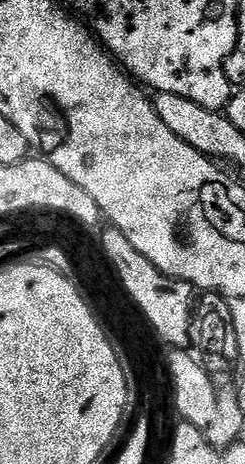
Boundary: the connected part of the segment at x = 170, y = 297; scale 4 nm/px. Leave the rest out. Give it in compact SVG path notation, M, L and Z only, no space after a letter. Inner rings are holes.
M106 227L103 237L104 249L112 257L113 265L116 265L120 276L124 277L125 284L129 286L129 291L133 292L138 303L142 304L142 308L149 312L149 317L154 324L157 324L158 331L167 340L171 340L173 345L188 347L191 342L191 329L195 317L195 289L193 285L188 284L185 280L174 280L172 276L160 272L154 264L147 262L147 258L143 258L143 254L139 254L139 250L135 250L135 246L131 246L131 242L127 242L127 234L123 234L118 228Z

